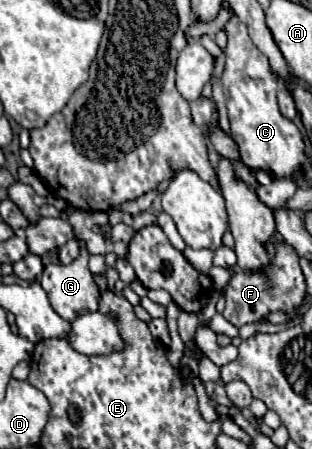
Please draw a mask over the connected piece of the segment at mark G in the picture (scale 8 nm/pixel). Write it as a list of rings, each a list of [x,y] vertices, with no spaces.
[[[80,240],[80,256],[72,264],[46,264],[44,274],[42,274],[42,288],[46,290],[52,308],[56,310],[58,316],[64,320],[72,322],[84,312],[96,312],[98,310],[98,300],[100,300],[100,290],[92,280],[92,272],[88,270],[88,258],[90,252],[86,250],[86,244]]]

